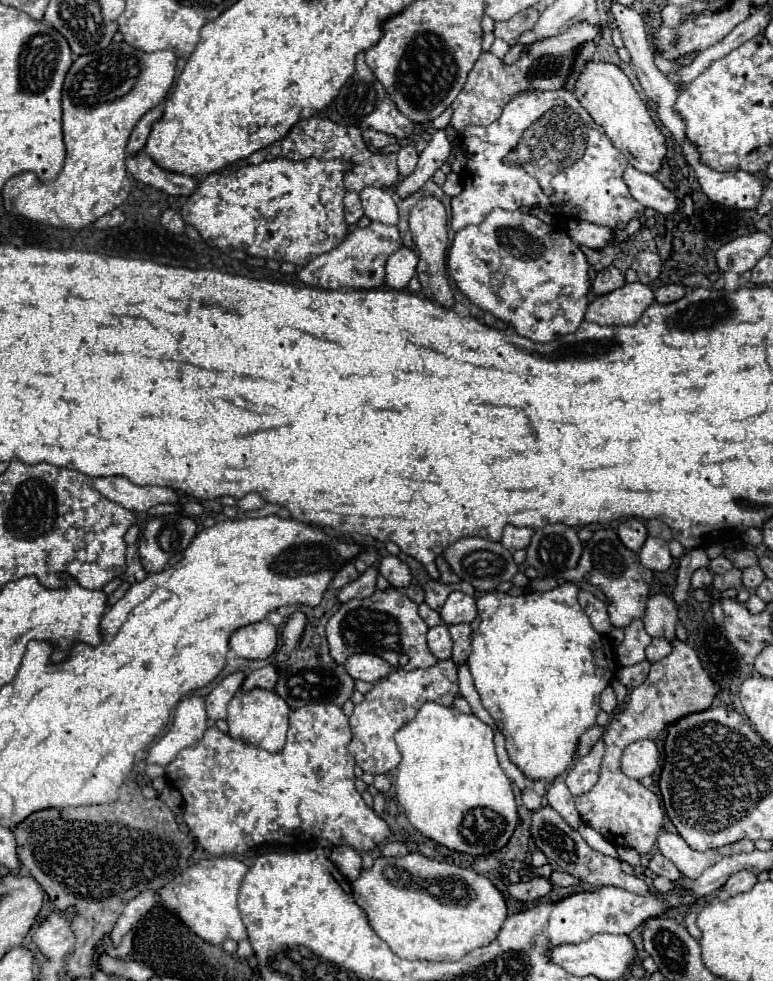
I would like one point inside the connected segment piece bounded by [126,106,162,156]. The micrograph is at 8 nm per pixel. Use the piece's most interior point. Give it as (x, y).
(139, 135)

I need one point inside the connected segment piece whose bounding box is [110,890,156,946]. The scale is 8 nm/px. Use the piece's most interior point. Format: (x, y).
(137, 907)

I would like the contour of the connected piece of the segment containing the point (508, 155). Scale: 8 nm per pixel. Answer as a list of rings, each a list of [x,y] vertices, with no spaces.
[[[554,90],[554,92],[524,92],[524,94],[518,94],[516,98],[512,98],[504,110],[502,110],[502,116],[488,124],[488,126],[470,126],[462,132],[462,144],[466,146],[466,152],[468,152],[468,166],[466,166],[466,172],[464,172],[464,178],[462,178],[462,192],[458,196],[452,198],[452,228],[458,232],[462,230],[464,226],[470,226],[470,224],[480,224],[494,208],[502,208],[502,210],[518,210],[518,208],[532,208],[532,206],[540,206],[542,210],[546,210],[548,214],[556,216],[556,218],[576,218],[576,220],[586,220],[586,222],[592,222],[592,224],[600,224],[600,226],[610,226],[610,228],[626,228],[626,224],[632,220],[632,218],[642,218],[644,214],[644,206],[640,202],[636,202],[630,192],[628,192],[628,186],[622,178],[626,166],[628,166],[628,160],[626,156],[610,142],[610,138],[604,134],[604,130],[594,124],[594,120],[590,118],[590,114],[582,108],[582,104],[576,100],[576,96],[568,90]]]

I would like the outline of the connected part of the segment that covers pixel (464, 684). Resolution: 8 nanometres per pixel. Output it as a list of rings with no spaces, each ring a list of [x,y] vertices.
[[[462,664],[462,666],[458,666],[458,678],[460,678],[460,694],[468,700],[468,704],[470,704],[470,708],[472,708],[472,712],[482,720],[482,722],[486,722],[486,724],[490,724],[492,728],[494,728],[494,720],[492,720],[492,716],[482,708],[482,704],[480,704],[480,696],[478,696],[478,692],[476,692],[476,688],[474,688],[474,680],[472,680],[472,676],[470,676],[470,670],[468,670],[468,666],[466,664]]]

